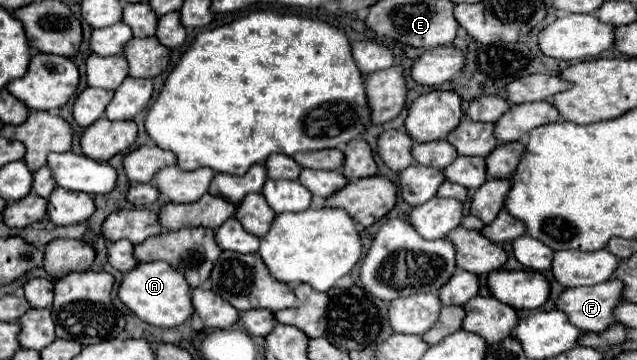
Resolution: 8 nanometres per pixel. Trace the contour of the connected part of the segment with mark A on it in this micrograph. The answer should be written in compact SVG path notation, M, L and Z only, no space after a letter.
M164 261L140 263L132 271L124 273L124 279L118 287L118 299L136 317L154 327L178 327L194 313L190 303L190 287L184 281L184 275L180 275L180 271L172 269Z

